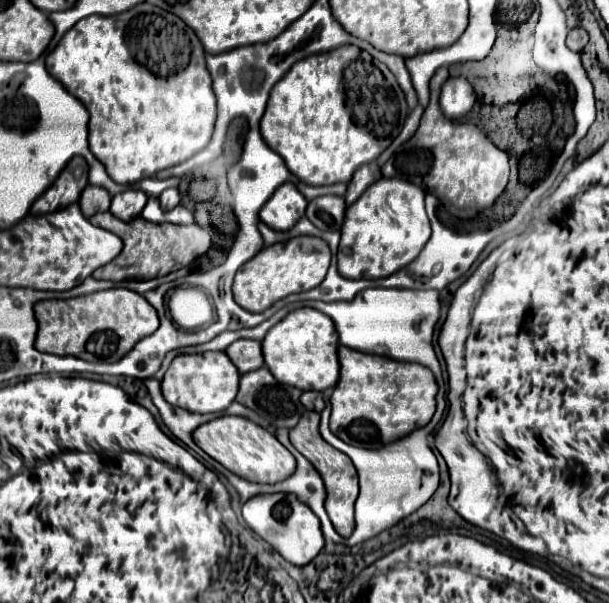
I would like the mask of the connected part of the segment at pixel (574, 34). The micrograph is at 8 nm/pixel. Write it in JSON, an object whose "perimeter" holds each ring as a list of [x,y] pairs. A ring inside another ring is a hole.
{"perimeter":[[[572,28],[568,32],[568,48],[574,52],[582,52],[588,42],[588,32],[584,28]]]}

